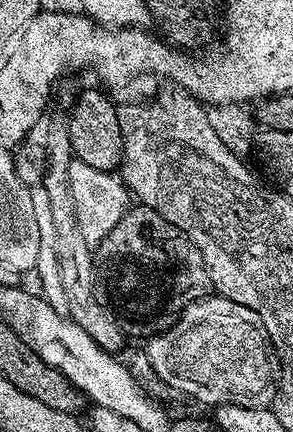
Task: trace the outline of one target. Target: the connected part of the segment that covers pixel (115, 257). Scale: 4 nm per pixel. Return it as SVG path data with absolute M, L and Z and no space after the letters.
M139 203L136 206L136 209L135 206L128 208L121 223L117 223L117 227L113 227L113 231L109 231L109 235L105 235L105 239L97 247L97 269L101 274L101 289L106 304L115 312L120 329L128 338L150 339L174 325L175 318L194 301L208 296L211 280L201 251L181 230L157 215L157 211L153 211L148 205Z

